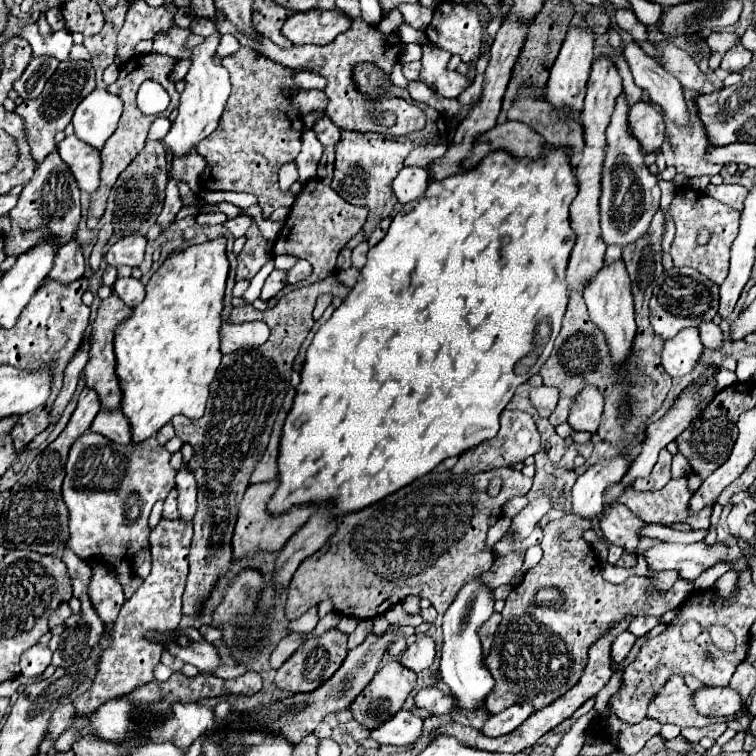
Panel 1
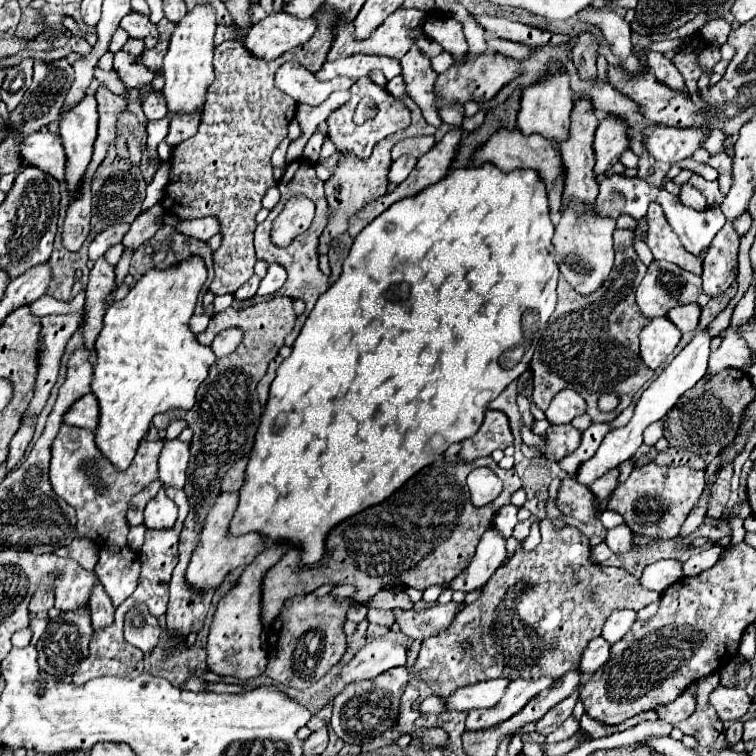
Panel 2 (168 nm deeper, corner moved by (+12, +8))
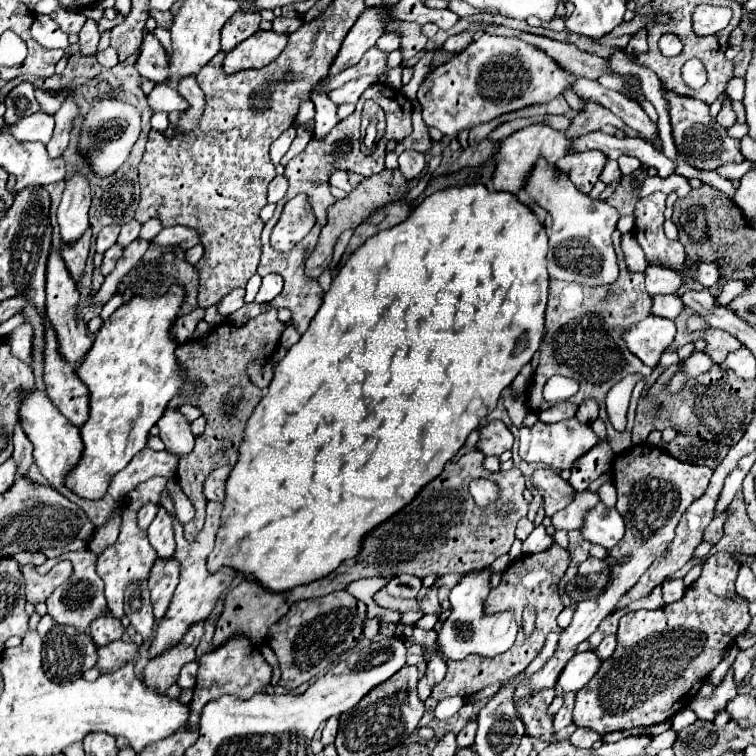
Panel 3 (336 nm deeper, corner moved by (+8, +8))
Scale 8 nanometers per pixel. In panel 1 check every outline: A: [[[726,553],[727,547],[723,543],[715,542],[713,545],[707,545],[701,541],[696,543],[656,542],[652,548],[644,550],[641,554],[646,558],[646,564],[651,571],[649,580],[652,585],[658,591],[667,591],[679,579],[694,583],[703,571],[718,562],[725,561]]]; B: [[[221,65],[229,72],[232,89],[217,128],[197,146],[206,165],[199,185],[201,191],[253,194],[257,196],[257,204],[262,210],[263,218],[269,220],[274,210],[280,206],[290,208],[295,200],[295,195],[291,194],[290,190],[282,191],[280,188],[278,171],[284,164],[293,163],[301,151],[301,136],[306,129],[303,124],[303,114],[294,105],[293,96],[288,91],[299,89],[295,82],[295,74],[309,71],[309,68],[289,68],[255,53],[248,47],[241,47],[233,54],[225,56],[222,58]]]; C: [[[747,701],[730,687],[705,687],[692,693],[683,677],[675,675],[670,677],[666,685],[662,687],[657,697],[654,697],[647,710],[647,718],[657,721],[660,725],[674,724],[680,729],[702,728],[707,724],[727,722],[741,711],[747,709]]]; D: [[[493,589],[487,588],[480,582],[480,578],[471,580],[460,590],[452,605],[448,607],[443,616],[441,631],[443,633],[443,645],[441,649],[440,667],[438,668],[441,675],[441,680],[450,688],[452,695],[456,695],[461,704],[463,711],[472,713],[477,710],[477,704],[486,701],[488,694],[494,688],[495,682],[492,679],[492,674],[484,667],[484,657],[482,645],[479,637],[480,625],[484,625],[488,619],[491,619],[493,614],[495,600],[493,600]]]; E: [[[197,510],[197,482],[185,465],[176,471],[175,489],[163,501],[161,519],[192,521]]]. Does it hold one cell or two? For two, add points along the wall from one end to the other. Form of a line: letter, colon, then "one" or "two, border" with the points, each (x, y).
A: two, border (651, 571), (675, 569), (680, 578)
B: one
C: two, border (693, 693), (692, 703), (700, 713), (703, 715), (727, 716), (729, 718)
D: one
E: two, border (175, 489), (176, 507), (181, 518)

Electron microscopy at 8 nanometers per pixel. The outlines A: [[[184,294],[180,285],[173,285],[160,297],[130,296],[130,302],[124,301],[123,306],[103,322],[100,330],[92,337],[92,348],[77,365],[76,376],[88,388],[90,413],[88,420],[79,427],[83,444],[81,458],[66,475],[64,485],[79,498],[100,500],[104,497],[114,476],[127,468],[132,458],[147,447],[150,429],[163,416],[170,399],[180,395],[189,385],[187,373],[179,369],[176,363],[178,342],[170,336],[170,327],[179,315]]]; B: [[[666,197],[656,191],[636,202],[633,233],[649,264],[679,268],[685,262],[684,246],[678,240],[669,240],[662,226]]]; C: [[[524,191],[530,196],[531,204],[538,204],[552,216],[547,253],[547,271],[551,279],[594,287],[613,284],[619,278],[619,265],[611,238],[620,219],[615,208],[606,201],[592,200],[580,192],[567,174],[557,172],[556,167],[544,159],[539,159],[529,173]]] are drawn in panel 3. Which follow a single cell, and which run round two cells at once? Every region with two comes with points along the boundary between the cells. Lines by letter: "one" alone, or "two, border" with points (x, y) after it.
A: one
B: one
C: one

